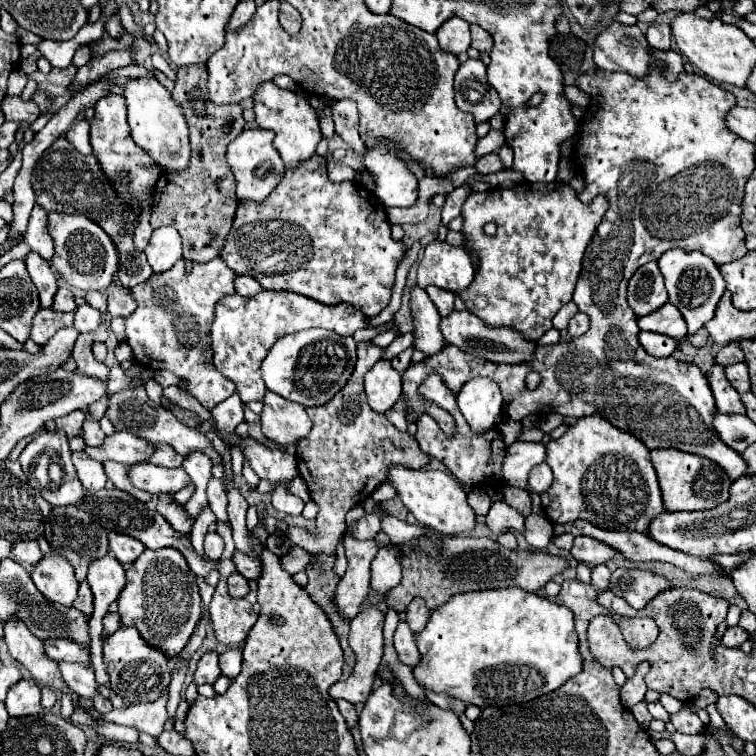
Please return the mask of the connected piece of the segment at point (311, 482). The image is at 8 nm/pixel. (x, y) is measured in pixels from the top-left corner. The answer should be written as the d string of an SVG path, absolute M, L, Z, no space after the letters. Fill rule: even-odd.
M371 340L367 342L359 342L357 344L357 364L355 364L355 372L347 384L347 388L343 388L343 392L339 392L339 396L335 396L335 400L331 400L331 404L325 404L323 408L307 408L307 414L313 422L313 428L309 432L307 438L299 440L297 446L297 468L299 468L299 476L305 480L305 484L309 486L311 498L313 502L319 506L317 512L317 538L313 538L307 530L289 530L287 536L293 544L309 550L311 554L335 554L335 546L339 542L339 538L345 534L345 514L357 506L363 504L379 484L383 484L387 480L387 464L407 464L409 468L423 468L429 460L429 456L425 452L421 452L419 442L415 440L415 436L411 436L409 432L401 432L397 430L383 414L377 414L369 408L367 404L367 396L363 390L363 376L367 370L371 370L371 366L383 358L385 348L375 346Z

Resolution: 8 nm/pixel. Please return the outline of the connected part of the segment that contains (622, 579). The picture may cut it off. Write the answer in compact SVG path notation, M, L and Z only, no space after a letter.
M623 568L611 574L611 590L629 602L633 608L647 606L653 596L671 590L671 582L651 570Z

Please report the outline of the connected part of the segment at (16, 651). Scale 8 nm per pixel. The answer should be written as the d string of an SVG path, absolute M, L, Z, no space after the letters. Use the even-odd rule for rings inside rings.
M15 616L5 622L5 642L9 654L31 672L39 686L71 692L61 678L59 666L53 660L47 660L47 656L43 656L43 642L33 636L31 630Z

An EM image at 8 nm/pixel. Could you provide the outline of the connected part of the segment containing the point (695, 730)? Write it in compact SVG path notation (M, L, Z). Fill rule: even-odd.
M687 708L679 710L677 714L671 714L671 724L681 734L699 734L705 727L697 714L691 712L691 710L687 710Z

